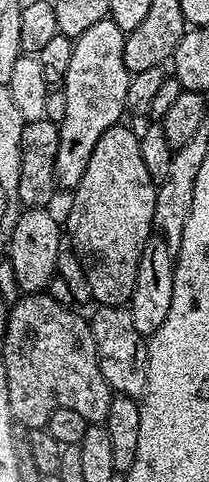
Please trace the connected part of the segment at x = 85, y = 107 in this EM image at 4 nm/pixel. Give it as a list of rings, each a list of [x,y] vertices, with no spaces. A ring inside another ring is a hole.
[[[110,18],[89,26],[85,34],[74,37],[73,59],[69,62],[69,74],[65,74],[61,91],[65,94],[65,118],[59,123],[59,141],[55,155],[55,179],[60,189],[74,190],[81,182],[81,174],[85,174],[85,166],[89,166],[89,154],[93,154],[93,146],[97,146],[97,138],[105,134],[124,119],[127,106],[127,91],[131,76],[125,66],[123,57],[123,37],[125,33]]]

